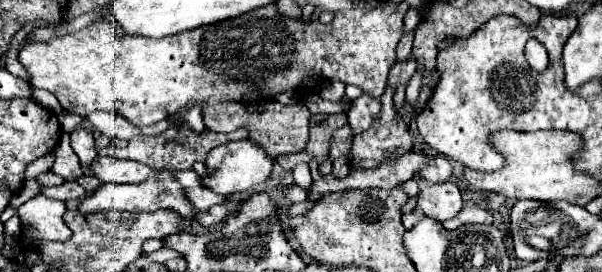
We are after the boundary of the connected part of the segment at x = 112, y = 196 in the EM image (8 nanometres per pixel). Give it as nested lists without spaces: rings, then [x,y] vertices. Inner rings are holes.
[[[160,171],[160,183],[142,183],[142,185],[106,185],[106,183],[102,183],[90,197],[86,197],[78,205],[80,215],[110,211],[110,209],[120,209],[120,211],[130,211],[130,213],[174,209],[182,217],[188,217],[188,219],[194,217],[192,207],[188,207],[188,203],[184,203],[184,195],[180,195],[180,187],[176,187],[176,179],[172,179],[170,171]],[[160,187],[164,187],[164,191],[160,191]]]

